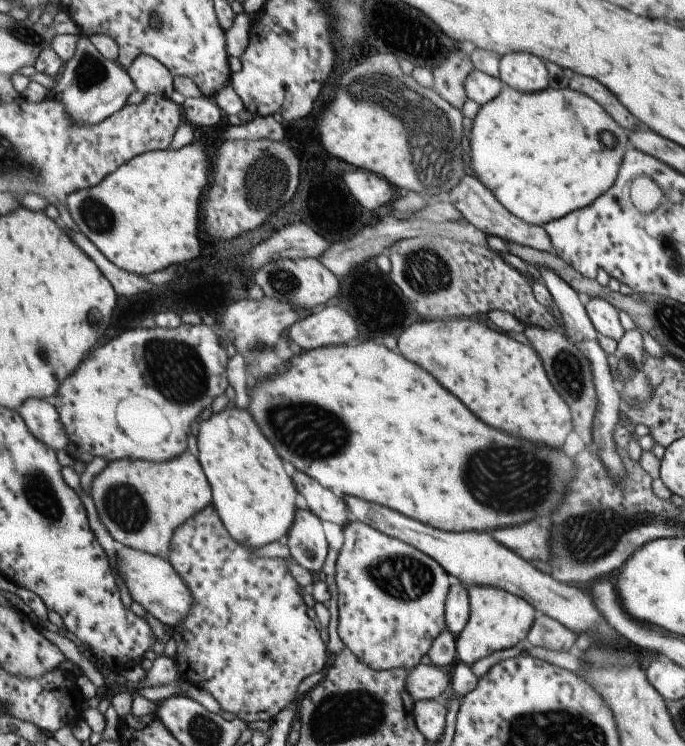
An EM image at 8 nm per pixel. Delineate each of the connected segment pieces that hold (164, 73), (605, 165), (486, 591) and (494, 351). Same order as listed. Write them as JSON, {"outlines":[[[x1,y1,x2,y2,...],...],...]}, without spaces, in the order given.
{"outlines":[[[139,55,125,68,125,74,131,78,135,91,144,94,155,94,169,99,173,90,173,76,157,60]],[[502,85,499,94,495,98,491,98,485,104,481,104,477,113,471,119,471,122,469,122,469,130,465,132,467,148,469,148,467,152,469,154,468,172,493,194,493,198,509,214,513,214,515,218,523,220,529,226,543,226,547,222,562,218,569,212,574,212,579,208,583,208,583,206,588,206,597,196,601,196,601,194,605,193,605,190,611,188,613,180,617,176,619,164,621,164,621,156,623,156,623,152,627,148,631,147,629,142,627,142,627,132,619,124,615,124,615,120,599,104,595,104,591,98,585,98,581,92,573,92,573,90,569,90,568,88,564,90,553,90,553,88,546,87,544,90,527,94]],[[467,587,469,615,461,633,455,636,456,662,473,665,494,652,515,646,526,638,535,616,534,608,525,600,496,587]],[[447,317,430,321,421,319,421,322,409,325,399,334,396,345,403,358,429,372,445,390,457,396,479,420,493,428,521,436,531,442,541,442,555,450,561,449,565,436,572,430,569,407,557,391,553,390,541,359,529,344,521,344,510,335,491,330,475,319]]]}

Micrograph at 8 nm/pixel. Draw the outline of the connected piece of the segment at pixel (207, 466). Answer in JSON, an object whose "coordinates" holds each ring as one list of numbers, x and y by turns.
{"coordinates":[[231,407,199,419,197,458,210,487,212,508,228,536,257,549,287,535,296,514,292,480,247,408]]}

